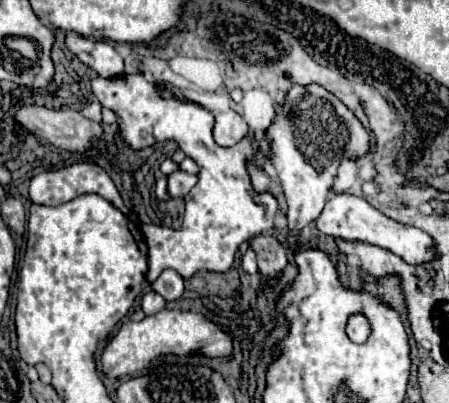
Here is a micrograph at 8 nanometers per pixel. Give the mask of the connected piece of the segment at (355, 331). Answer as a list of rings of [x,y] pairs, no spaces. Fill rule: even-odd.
[[[353,315],[349,317],[349,323],[347,323],[347,335],[355,341],[355,343],[363,343],[369,335],[369,323],[363,315]]]

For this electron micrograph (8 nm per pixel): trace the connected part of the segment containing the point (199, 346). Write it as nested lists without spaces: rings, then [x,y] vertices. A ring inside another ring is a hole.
[[[163,309],[151,317],[145,317],[139,323],[133,321],[123,323],[121,331],[109,337],[109,343],[101,353],[103,373],[109,379],[133,375],[137,371],[143,371],[153,359],[161,355],[177,355],[177,357],[203,355],[207,359],[227,359],[233,355],[233,341],[235,339],[229,331],[223,331],[221,325],[209,321],[201,313]]]

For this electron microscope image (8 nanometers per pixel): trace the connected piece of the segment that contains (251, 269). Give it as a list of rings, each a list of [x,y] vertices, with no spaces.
[[[249,248],[247,252],[243,255],[243,263],[241,263],[241,267],[243,267],[243,271],[245,273],[257,273],[257,259],[255,252]]]

